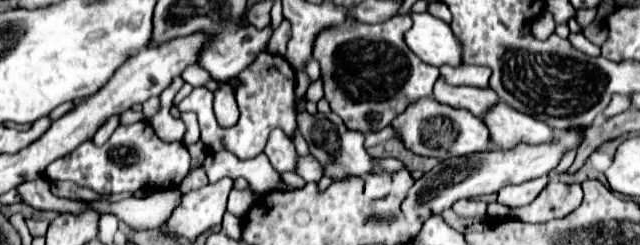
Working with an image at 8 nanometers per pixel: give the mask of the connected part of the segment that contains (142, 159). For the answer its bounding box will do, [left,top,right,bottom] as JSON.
[46,121,190,195]

